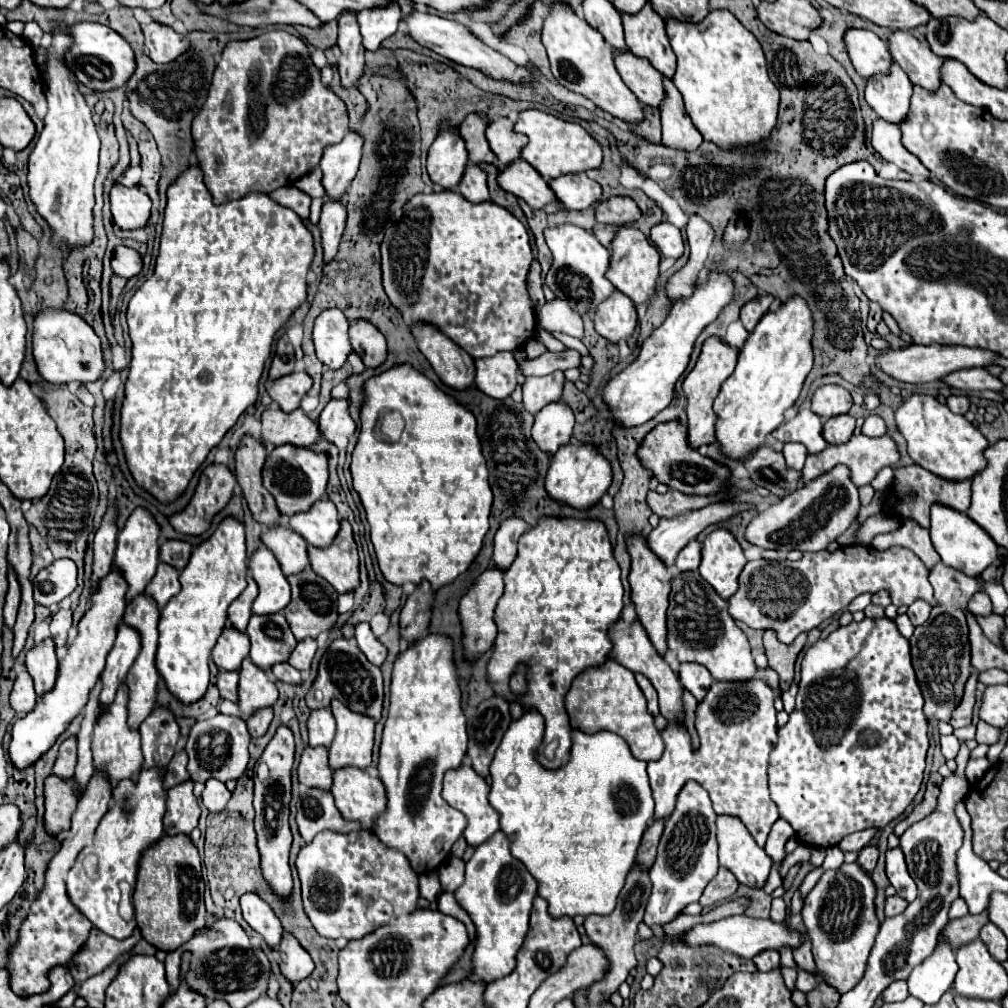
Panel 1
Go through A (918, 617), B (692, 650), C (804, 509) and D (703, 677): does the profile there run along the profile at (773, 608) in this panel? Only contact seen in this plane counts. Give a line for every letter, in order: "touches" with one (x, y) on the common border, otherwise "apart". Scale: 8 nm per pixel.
A: touches (921, 600)
B: touches (729, 612)
C: touches (814, 551)
D: apart

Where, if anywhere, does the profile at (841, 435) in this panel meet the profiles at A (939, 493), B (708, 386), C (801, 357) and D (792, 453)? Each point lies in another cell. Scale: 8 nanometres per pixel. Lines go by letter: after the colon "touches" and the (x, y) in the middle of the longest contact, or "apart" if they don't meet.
A: apart
B: apart
C: apart
D: apart

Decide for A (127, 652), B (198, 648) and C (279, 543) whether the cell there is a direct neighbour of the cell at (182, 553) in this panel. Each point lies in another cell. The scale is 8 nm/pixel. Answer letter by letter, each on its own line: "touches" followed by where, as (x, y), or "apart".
A: apart
B: touches (187, 561)
C: apart

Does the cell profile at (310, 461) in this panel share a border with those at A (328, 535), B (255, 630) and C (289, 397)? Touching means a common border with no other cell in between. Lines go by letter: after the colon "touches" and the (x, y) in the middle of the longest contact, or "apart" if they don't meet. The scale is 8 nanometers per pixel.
A: touches (308, 508)
B: apart
C: apart

